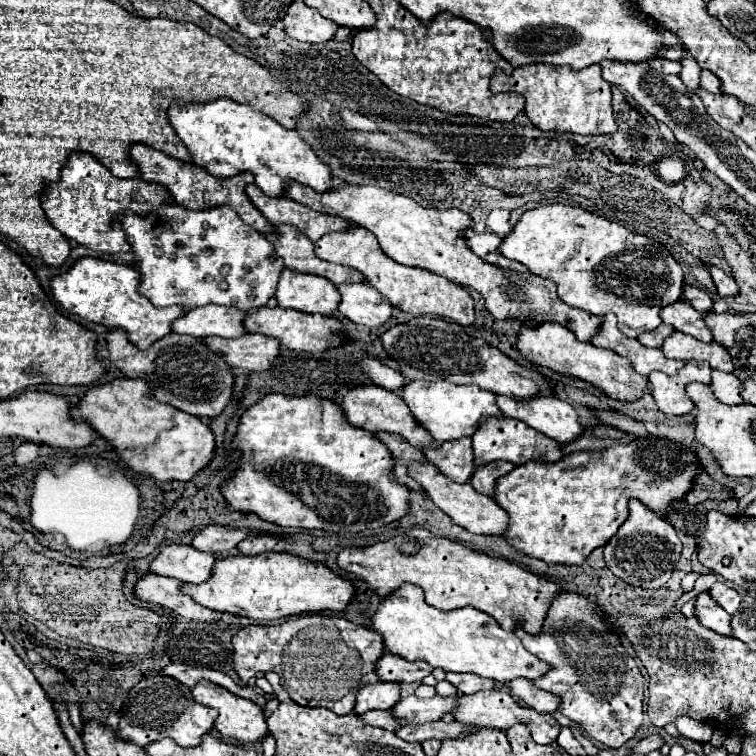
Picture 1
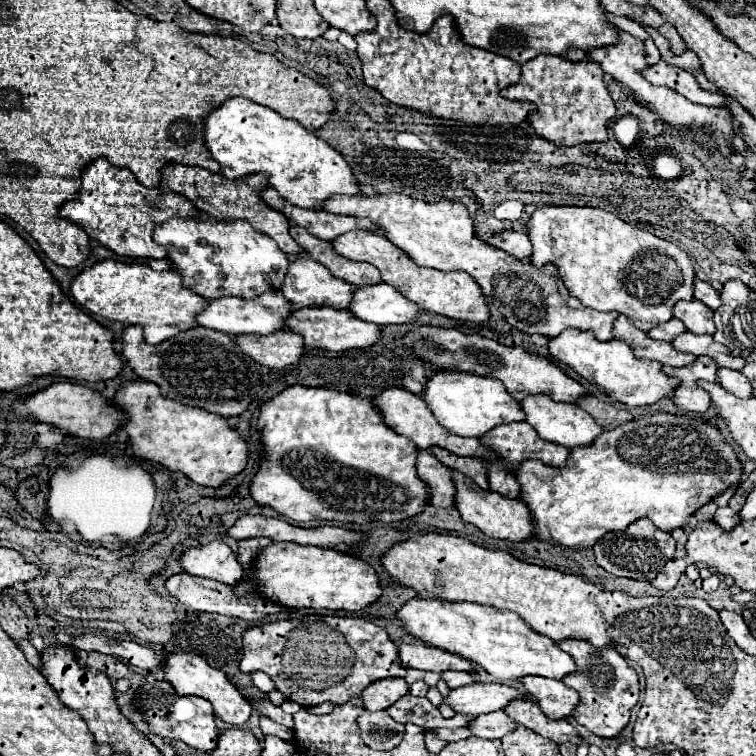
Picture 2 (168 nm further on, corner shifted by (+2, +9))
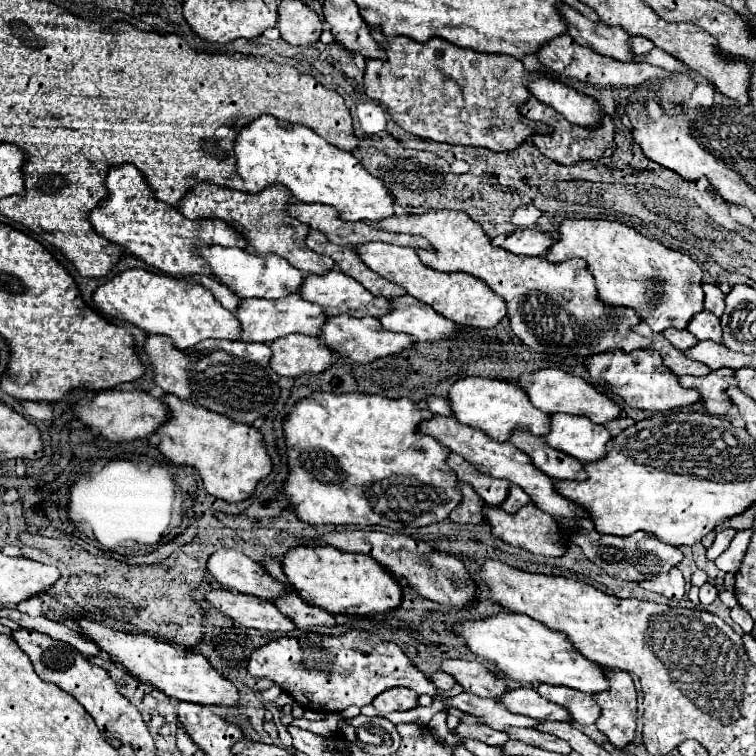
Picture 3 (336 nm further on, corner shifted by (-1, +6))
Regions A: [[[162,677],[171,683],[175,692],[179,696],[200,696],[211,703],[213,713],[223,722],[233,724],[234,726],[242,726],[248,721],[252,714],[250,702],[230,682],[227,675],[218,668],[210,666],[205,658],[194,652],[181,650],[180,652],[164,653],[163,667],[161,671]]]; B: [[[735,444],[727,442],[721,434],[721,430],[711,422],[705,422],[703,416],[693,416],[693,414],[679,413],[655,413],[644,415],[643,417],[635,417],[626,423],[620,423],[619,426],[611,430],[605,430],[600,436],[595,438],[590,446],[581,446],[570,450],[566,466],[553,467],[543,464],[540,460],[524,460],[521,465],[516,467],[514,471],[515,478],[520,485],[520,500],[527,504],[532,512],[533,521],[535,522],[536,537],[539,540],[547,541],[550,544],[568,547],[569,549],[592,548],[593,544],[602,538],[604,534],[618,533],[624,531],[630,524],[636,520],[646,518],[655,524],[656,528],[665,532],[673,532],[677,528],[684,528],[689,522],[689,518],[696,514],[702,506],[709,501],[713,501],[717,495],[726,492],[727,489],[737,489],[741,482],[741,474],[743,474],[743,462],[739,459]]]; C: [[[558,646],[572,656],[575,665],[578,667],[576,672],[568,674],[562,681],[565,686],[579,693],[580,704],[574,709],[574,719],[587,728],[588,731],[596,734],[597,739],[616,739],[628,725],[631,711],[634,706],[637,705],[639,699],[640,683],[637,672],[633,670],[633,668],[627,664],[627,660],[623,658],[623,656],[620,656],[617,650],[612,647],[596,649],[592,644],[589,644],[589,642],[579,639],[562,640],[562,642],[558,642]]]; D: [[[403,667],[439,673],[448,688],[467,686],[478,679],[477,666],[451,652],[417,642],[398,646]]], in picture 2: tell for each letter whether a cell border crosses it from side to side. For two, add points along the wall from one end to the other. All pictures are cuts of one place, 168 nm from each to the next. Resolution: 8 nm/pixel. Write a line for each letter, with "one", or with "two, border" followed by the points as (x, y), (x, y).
A: one
B: one
C: one
D: two, border (440, 674), (449, 669), (461, 670), (468, 671), (475, 679)

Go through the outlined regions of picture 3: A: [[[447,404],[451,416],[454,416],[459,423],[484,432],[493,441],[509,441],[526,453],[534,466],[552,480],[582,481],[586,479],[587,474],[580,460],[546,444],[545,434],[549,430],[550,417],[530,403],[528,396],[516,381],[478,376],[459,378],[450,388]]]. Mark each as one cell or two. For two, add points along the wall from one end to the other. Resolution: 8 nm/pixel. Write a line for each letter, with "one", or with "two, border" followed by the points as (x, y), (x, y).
A: two, border (544, 436), (536, 435), (529, 430), (515, 429), (509, 435), (509, 440)

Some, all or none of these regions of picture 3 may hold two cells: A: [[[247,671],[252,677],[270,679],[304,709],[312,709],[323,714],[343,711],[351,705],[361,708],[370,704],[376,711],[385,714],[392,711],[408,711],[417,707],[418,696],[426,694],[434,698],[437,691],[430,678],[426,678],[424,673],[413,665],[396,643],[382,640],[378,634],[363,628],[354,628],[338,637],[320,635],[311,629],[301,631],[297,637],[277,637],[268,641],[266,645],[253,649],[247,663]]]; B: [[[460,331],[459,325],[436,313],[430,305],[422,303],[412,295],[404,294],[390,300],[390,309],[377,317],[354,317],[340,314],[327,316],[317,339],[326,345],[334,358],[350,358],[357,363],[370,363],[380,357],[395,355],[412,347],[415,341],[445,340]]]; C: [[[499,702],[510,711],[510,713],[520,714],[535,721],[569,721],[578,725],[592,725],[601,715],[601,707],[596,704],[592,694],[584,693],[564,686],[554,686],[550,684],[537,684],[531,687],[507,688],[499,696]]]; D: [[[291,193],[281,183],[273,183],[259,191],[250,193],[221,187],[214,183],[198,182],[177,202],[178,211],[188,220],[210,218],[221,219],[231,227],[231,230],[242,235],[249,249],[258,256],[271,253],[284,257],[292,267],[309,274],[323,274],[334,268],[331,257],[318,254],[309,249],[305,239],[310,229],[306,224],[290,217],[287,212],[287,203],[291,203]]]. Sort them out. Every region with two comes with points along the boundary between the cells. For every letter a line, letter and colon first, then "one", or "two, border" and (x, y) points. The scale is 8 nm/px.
A: two, border (419, 695), (412, 689), (394, 686), (380, 692), (371, 703)
B: two, border (379, 318), (379, 322), (386, 329), (404, 332), (415, 340)
C: two, border (536, 685), (535, 690), (542, 697), (559, 705), (571, 721)
D: one

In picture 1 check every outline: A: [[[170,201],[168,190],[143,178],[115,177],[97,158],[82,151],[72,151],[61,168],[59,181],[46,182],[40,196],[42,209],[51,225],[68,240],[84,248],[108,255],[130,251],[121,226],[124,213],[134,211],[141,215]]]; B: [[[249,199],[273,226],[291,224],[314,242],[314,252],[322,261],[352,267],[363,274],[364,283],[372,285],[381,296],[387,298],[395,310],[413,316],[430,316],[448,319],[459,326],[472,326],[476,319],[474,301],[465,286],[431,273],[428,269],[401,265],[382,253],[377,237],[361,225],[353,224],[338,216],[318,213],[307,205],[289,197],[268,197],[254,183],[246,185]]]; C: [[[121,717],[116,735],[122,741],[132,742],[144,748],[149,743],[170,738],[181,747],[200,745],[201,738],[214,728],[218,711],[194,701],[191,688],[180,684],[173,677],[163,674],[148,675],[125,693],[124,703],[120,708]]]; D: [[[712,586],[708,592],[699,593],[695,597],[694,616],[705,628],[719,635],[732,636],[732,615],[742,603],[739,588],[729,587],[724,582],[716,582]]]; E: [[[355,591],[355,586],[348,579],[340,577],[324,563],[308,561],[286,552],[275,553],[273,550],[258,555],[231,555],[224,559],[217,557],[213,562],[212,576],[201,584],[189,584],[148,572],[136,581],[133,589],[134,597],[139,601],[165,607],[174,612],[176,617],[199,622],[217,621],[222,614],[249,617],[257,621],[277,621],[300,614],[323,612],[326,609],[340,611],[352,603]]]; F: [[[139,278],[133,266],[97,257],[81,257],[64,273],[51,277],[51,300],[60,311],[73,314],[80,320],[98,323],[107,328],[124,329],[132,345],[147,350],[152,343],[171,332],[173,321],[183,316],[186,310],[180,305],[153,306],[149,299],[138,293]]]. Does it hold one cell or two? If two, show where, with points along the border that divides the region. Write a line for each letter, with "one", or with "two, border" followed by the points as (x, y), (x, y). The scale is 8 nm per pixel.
A: one
B: two, border (349, 221), (347, 227), (342, 231), (327, 232), (314, 242)
C: one
D: two, border (708, 591), (719, 604), (731, 615)
E: two, border (182, 582), (179, 585), (182, 592), (199, 604), (213, 608), (221, 614)
F: one

